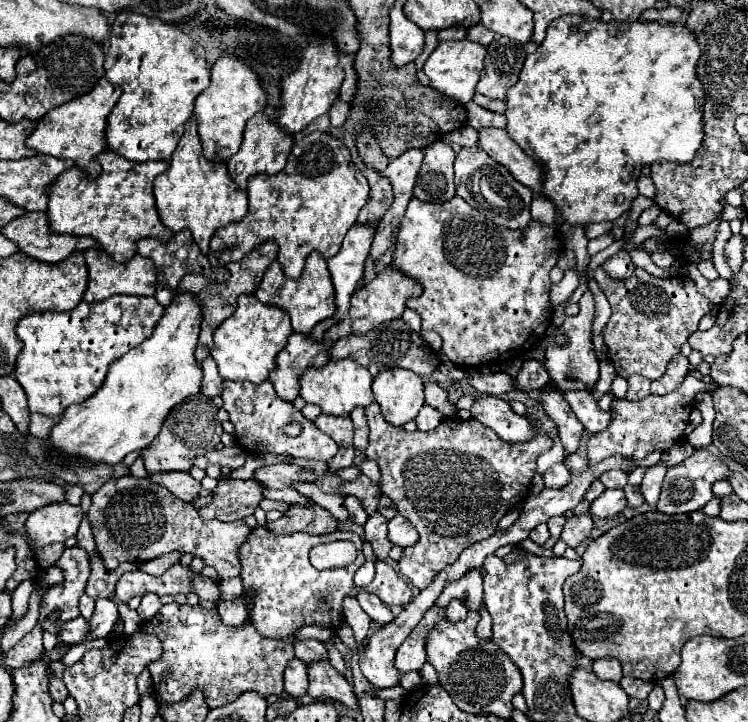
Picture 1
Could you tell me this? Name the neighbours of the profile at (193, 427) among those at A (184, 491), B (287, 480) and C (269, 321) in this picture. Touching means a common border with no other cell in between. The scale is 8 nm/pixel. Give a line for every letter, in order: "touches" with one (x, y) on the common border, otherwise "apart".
A: touches (169, 471)
B: apart
C: apart

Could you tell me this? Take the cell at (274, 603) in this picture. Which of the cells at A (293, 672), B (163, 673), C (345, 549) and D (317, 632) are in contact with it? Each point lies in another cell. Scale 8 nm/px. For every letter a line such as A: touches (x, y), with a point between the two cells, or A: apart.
A: apart
B: touches (266, 636)
C: touches (327, 543)
D: touches (313, 625)

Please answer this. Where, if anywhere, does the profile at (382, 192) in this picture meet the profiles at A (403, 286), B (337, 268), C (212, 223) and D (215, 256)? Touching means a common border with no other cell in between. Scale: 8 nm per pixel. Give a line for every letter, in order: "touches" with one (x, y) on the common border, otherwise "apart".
A: apart
B: touches (368, 222)
C: apart
D: touches (367, 197)

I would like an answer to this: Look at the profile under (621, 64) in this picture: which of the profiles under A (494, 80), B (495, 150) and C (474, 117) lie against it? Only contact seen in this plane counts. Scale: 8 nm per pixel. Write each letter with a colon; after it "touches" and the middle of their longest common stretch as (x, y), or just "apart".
A: touches (518, 76)
B: touches (514, 140)
C: touches (504, 119)

